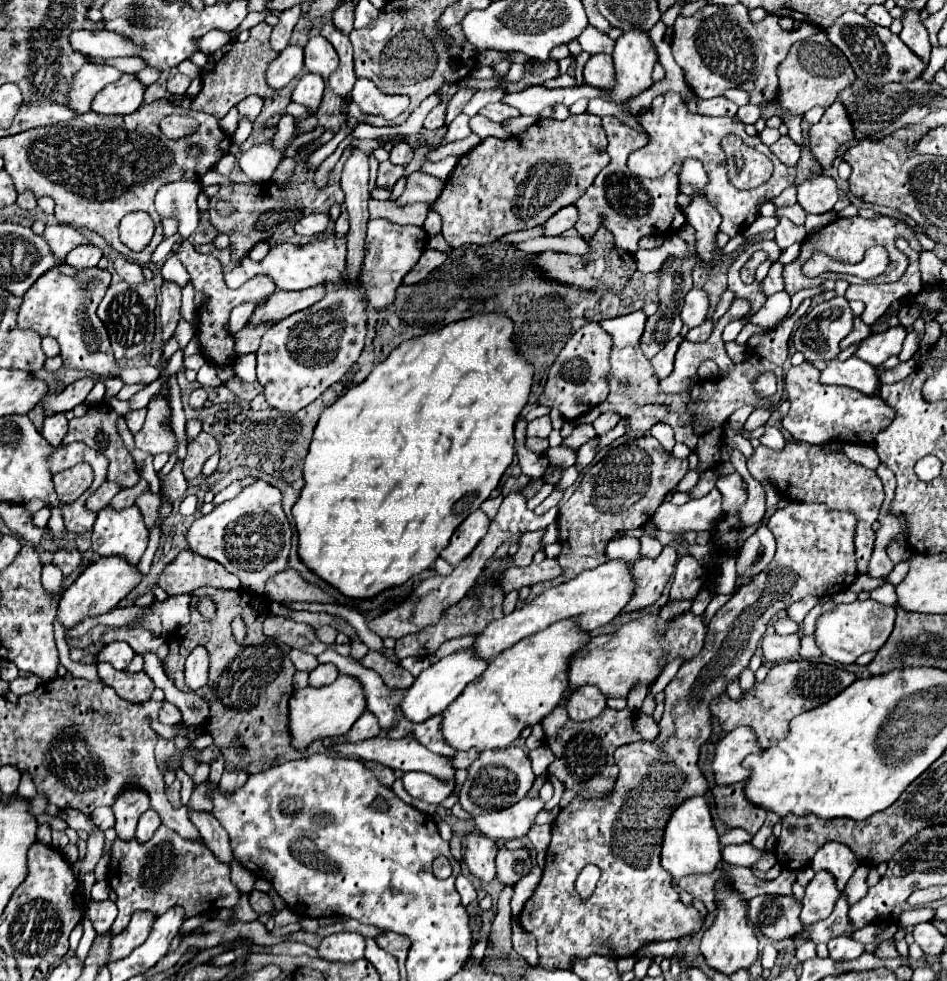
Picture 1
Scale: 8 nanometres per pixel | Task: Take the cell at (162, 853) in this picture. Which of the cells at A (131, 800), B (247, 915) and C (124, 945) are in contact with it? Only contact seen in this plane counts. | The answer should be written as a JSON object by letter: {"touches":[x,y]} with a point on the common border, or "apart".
{"A":{"touches":[125,839]},"B":{"touches":[239,900]},"C":{"touches":[132,916]}}

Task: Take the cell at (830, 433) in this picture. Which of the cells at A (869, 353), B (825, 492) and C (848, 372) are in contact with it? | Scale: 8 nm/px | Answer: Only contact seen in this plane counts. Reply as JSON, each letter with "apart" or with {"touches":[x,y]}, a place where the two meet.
{"A":"apart","B":{"touches":[809,443]},"C":{"touches":[845,385]}}

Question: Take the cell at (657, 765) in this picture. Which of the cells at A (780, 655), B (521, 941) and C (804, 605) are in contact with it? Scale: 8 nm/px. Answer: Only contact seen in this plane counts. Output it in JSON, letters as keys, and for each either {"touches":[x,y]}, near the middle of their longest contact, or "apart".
{"A":{"touches":[760,640]},"B":{"touches":[532,935]},"C":{"touches":[801,599]}}

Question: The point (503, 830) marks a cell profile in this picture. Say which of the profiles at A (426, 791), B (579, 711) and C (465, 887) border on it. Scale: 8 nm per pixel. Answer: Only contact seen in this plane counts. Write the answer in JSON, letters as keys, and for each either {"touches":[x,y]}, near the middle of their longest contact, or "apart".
{"A":"apart","B":"apart","C":"apart"}

